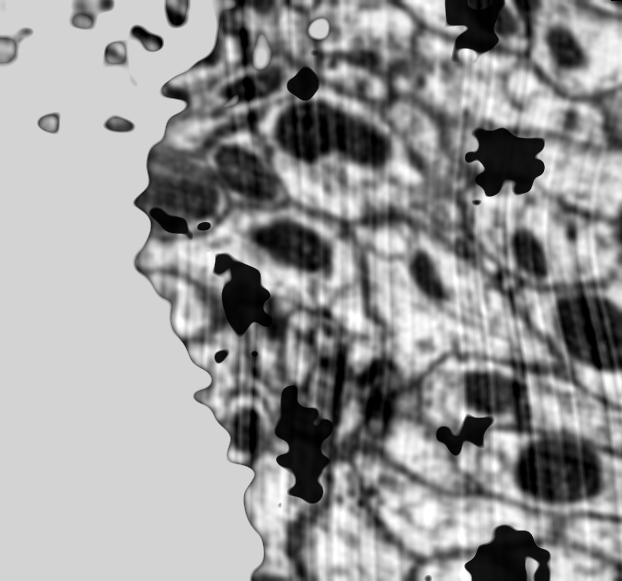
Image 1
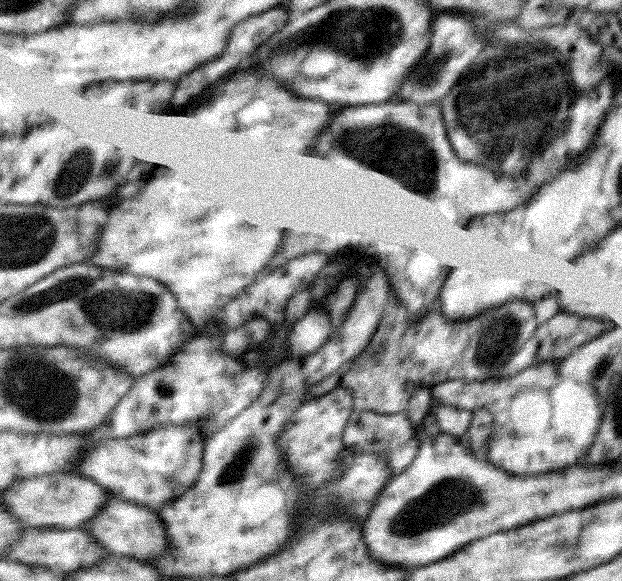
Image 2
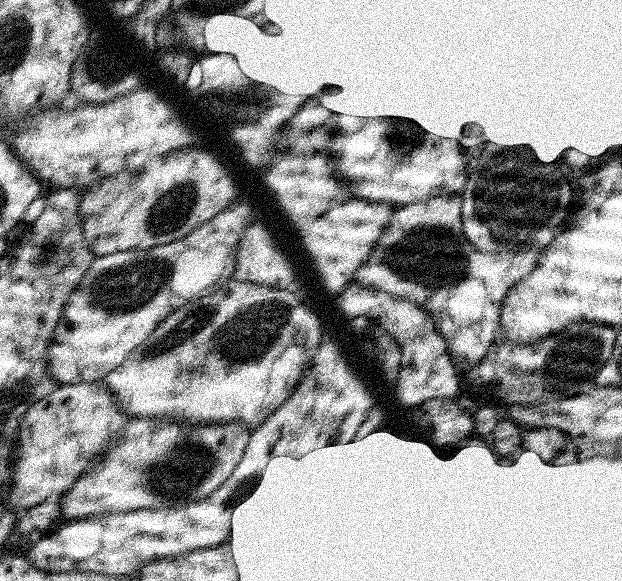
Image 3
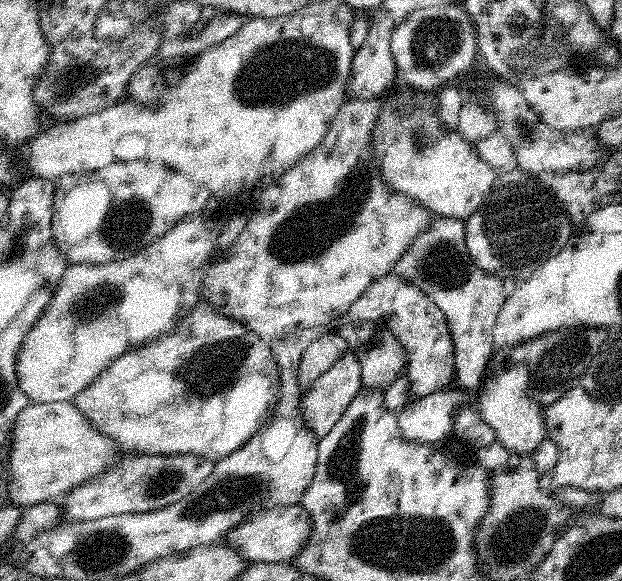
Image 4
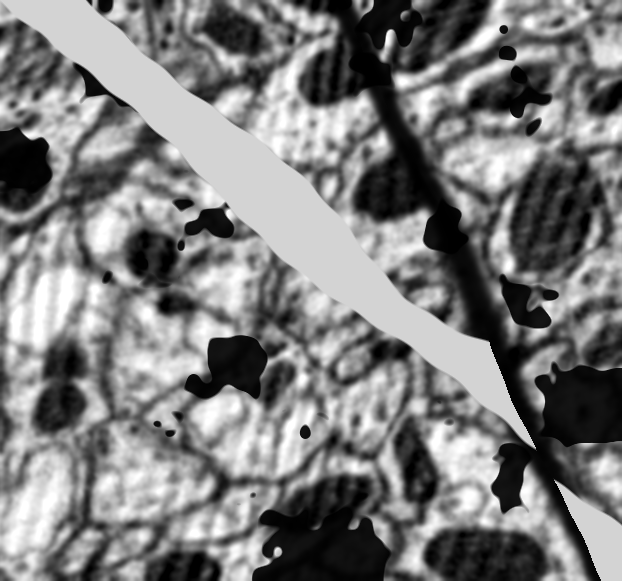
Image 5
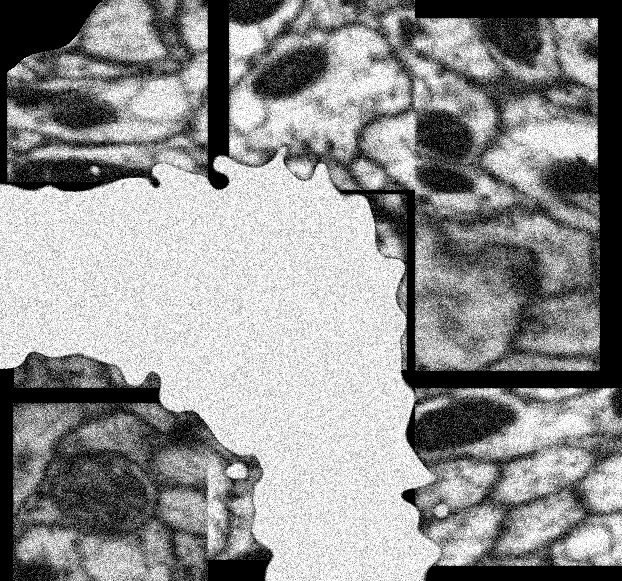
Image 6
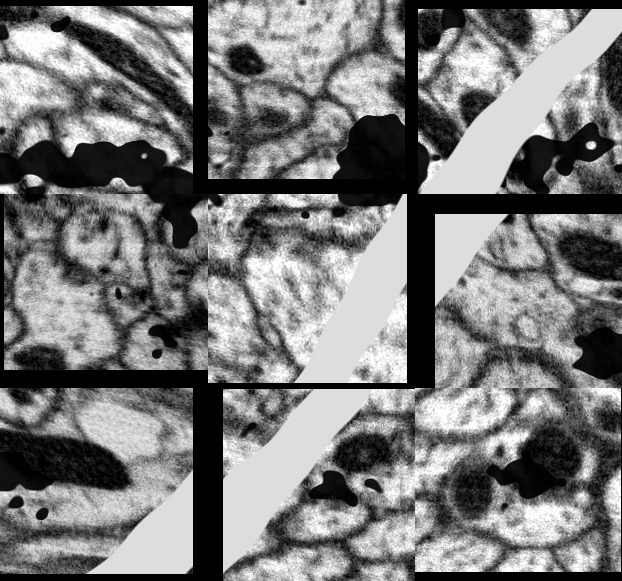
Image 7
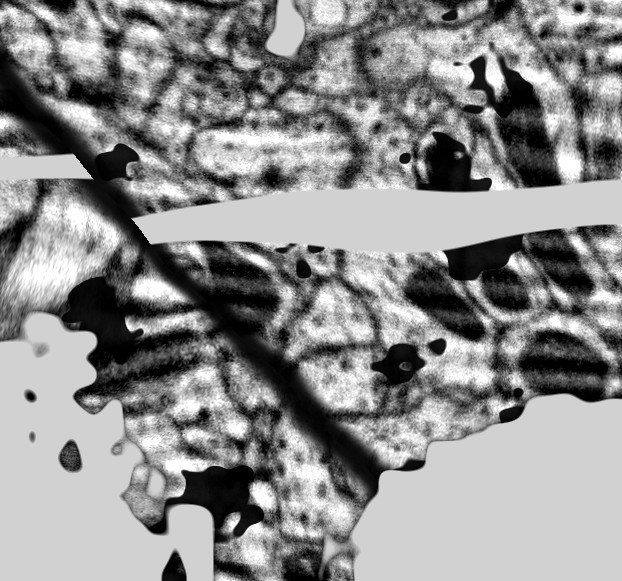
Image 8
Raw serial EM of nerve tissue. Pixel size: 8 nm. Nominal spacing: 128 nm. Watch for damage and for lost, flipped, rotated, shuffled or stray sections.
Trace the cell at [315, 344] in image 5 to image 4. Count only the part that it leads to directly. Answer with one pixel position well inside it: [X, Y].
[242, 484]

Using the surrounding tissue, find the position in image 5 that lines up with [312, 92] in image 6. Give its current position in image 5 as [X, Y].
[340, 99]

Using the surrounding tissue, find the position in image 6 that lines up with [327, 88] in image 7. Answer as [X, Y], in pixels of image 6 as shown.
[346, 156]

